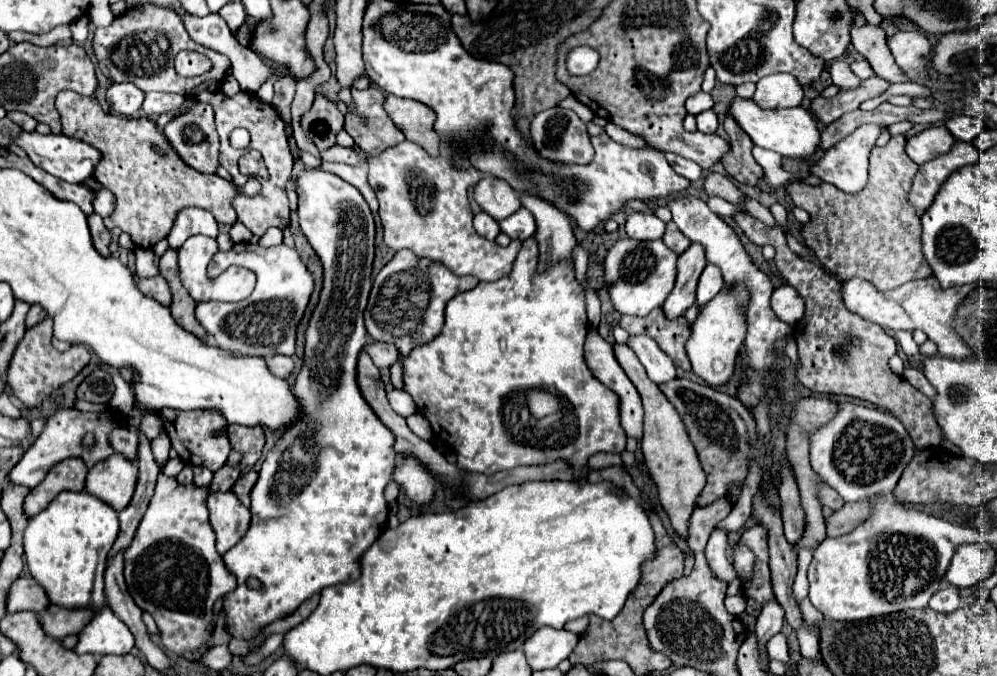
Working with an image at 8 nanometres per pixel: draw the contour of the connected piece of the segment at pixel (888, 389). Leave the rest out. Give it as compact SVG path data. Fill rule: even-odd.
M746 210L736 212L734 222L754 244L770 244L776 248L774 264L780 276L786 284L792 284L806 302L806 314L794 326L794 338L798 342L800 358L800 364L796 366L796 378L812 392L851 396L892 412L902 420L912 436L914 446L918 448L940 446L942 432L936 424L932 402L914 386L910 386L902 376L896 376L888 366L888 360L898 352L896 340L878 324L866 322L858 314L850 312L842 300L840 280L830 276L830 272L826 272L816 262L808 262L794 254L788 248L784 230L780 226L766 226L758 218L750 216ZM852 336L860 340L858 346L850 342Z

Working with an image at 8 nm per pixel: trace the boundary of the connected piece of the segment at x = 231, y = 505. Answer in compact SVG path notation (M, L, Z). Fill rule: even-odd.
M212 492L208 498L210 524L216 532L218 554L228 552L244 534L250 524L250 510L232 492Z

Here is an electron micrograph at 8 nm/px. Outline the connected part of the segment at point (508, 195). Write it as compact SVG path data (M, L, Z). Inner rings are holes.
M484 176L474 186L474 200L486 214L490 214L498 222L508 218L522 206L518 192L514 192L510 184L498 180L496 176Z

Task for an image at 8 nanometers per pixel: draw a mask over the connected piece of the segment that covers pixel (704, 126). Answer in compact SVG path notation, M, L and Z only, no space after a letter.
M714 110L700 112L700 114L696 116L696 122L698 122L698 130L704 132L704 134L714 134L716 128L718 128L718 118L716 118Z

